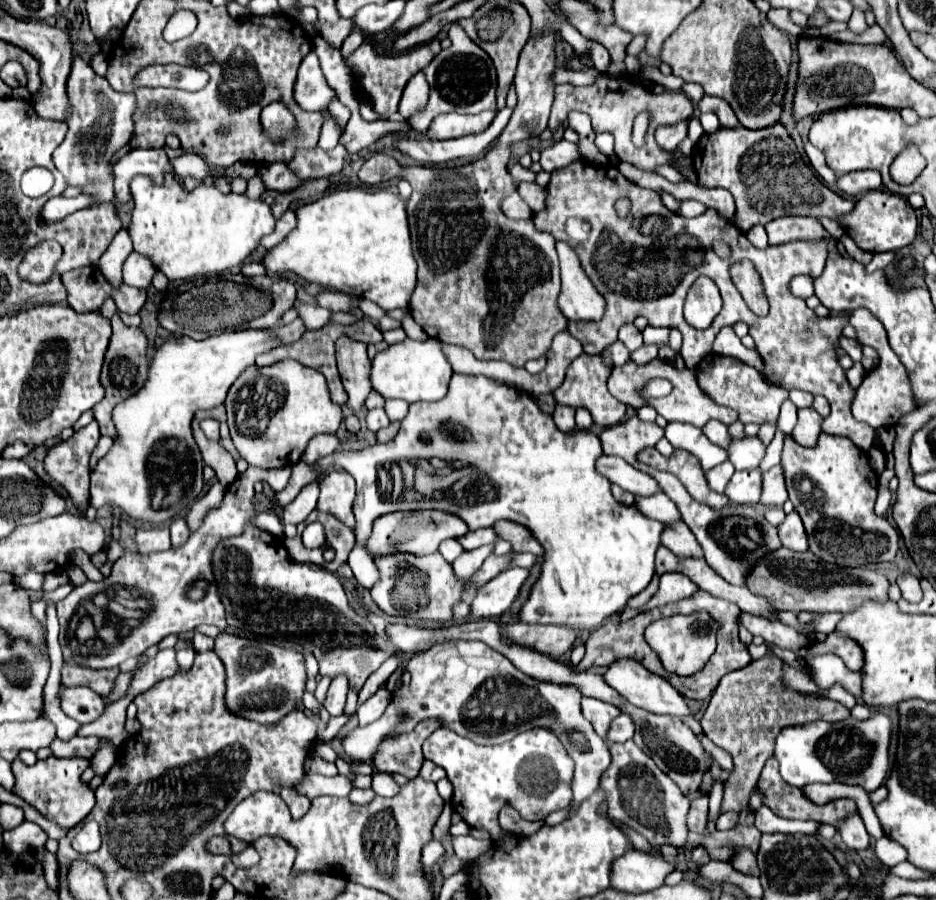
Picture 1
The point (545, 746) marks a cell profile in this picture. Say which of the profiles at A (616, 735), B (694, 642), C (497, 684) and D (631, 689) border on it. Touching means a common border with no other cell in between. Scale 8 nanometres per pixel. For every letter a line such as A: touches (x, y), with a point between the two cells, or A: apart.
A: apart
B: apart
C: touches (518, 734)
D: apart

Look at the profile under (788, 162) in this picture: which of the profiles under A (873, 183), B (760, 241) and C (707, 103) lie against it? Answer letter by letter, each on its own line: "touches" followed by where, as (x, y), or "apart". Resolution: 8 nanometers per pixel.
A: touches (846, 195)
B: touches (754, 226)
C: touches (729, 127)

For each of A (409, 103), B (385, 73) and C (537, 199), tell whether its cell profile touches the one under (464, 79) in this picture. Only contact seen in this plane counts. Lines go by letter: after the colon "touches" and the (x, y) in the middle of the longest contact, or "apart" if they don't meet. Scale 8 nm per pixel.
A: touches (428, 95)
B: touches (431, 59)
C: apart

